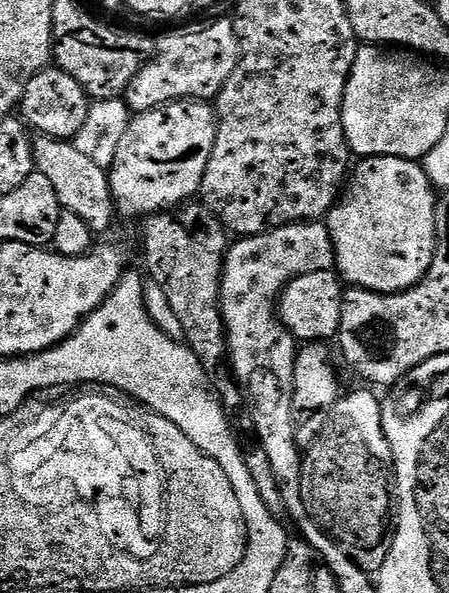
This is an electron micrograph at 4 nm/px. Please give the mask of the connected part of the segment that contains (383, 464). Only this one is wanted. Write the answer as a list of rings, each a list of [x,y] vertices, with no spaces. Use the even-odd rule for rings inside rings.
[[[369,388],[358,389],[355,393],[339,396],[336,407],[328,415],[328,423],[320,431],[320,435],[310,443],[309,449],[305,450],[302,459],[302,478],[300,479],[300,491],[304,495],[304,507],[308,507],[311,521],[315,521],[319,527],[333,539],[335,546],[340,547],[341,552],[346,553],[367,573],[377,574],[378,569],[384,563],[388,548],[388,534],[392,529],[392,470],[394,468],[394,456],[390,450],[388,439],[384,435],[384,423],[382,422],[382,401]]]

